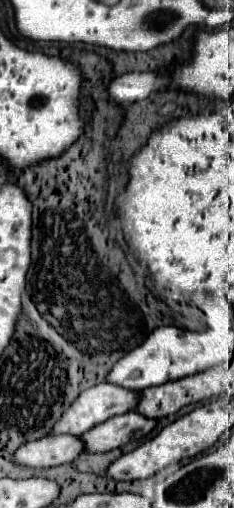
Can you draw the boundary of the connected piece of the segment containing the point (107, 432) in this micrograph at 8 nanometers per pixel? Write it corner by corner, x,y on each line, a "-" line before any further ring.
126,412
122,416
114,416
102,424
96,424
86,434
80,436
84,442
84,452
98,454
98,452
110,452
114,448
124,446
132,438
146,436
156,426
156,420
140,418
140,414

